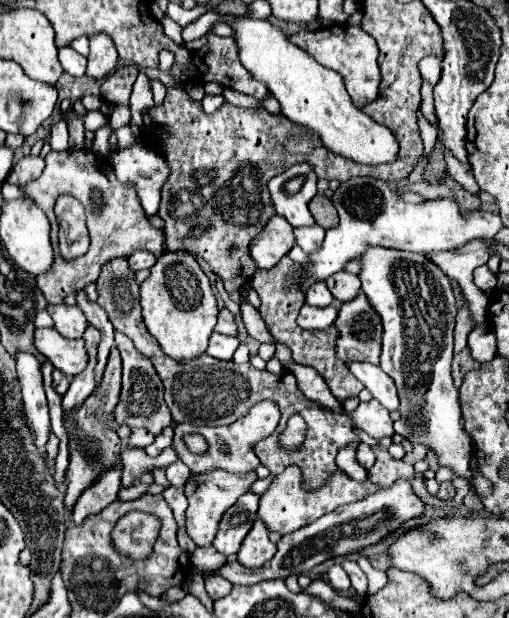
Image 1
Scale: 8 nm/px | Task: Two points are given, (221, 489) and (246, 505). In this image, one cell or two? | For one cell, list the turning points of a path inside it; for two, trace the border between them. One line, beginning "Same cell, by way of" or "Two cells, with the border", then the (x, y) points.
Two cells, with the border (212, 545), (223, 514), (231, 506), (234, 506), (237, 500), (248, 491)

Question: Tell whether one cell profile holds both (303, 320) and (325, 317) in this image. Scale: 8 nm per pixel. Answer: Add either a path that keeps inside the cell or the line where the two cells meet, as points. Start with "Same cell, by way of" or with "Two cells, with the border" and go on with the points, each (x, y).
Same cell, by way of (319, 319)

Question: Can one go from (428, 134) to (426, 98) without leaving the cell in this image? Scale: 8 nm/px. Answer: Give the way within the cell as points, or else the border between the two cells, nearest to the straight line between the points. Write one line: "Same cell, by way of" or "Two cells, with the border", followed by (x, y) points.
Two cells, with the border (420, 111), (436, 130), (436, 141), (438, 143)

